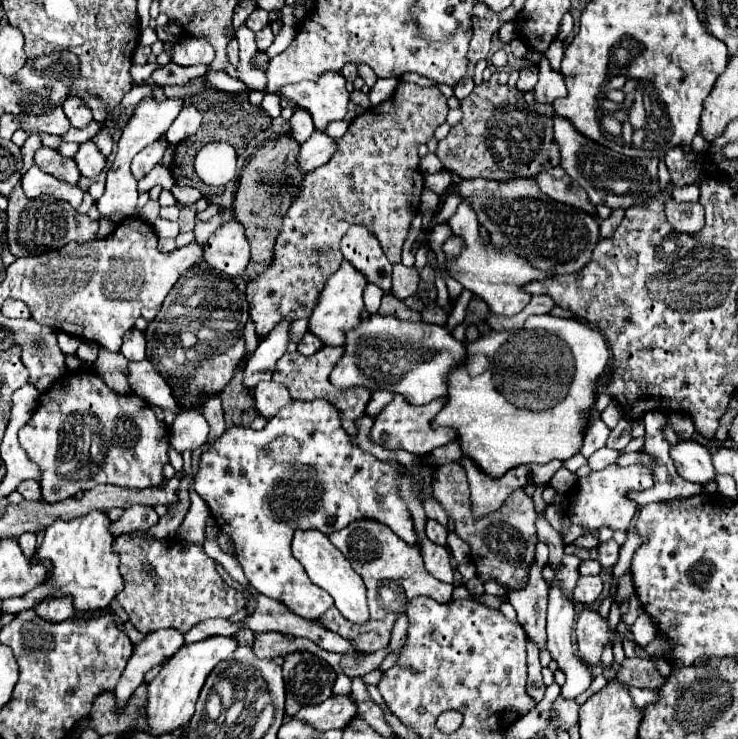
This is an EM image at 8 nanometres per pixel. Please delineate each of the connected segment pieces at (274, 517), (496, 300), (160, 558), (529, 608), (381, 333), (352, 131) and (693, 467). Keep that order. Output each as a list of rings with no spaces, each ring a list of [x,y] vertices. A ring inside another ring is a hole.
[[[324,399],[290,401],[288,407],[280,409],[264,429],[256,431],[252,427],[232,425],[218,439],[210,441],[208,449],[200,455],[200,467],[194,477],[196,493],[208,503],[220,531],[232,539],[234,557],[244,569],[250,585],[258,593],[284,603],[292,613],[306,619],[318,619],[334,603],[324,589],[310,581],[300,562],[292,555],[291,542],[296,527],[318,529],[330,535],[354,519],[368,517],[388,525],[406,543],[418,543],[412,515],[398,493],[400,471],[396,471],[396,467],[390,463],[368,455],[356,447],[352,439],[354,435],[344,431],[340,423],[340,411],[336,411],[332,403],[324,403]]]
[[[462,201],[460,207],[456,209],[456,213],[448,219],[448,223],[452,227],[452,233],[460,235],[466,241],[466,249],[460,253],[460,257],[456,261],[448,261],[448,271],[452,273],[452,277],[458,279],[462,283],[462,287],[466,287],[474,295],[482,297],[488,303],[488,307],[492,309],[492,313],[506,315],[506,317],[520,313],[530,301],[530,295],[522,291],[522,285],[532,279],[544,279],[546,273],[532,269],[524,259],[520,259],[512,251],[496,251],[494,245],[484,245],[478,239],[478,219],[476,219],[476,211],[472,211],[470,203]]]
[[[120,535],[114,541],[114,549],[120,555],[120,573],[124,577],[124,589],[122,595],[118,595],[118,601],[128,613],[130,623],[142,633],[168,627],[186,633],[204,619],[228,619],[246,605],[244,593],[224,583],[216,571],[216,563],[204,553],[202,545],[192,545],[178,537],[160,541],[142,535]],[[144,561],[154,567],[156,577],[144,573]]]
[[[539,541],[536,544],[534,563],[528,569],[526,587],[514,589],[508,593],[510,605],[518,613],[518,623],[524,627],[526,635],[538,643],[540,649],[546,647],[546,605],[548,605],[548,583],[542,577],[544,567],[548,565],[548,546]]]
[[[370,315],[368,321],[362,321],[356,329],[348,331],[344,351],[344,357],[330,375],[330,381],[336,387],[346,389],[360,385],[372,391],[392,389],[414,405],[426,405],[432,399],[446,395],[448,375],[466,363],[466,345],[456,341],[444,327],[426,321],[398,321],[396,317],[382,315]],[[366,349],[378,353],[376,365],[364,357]]]
[[[400,83],[398,89],[394,91],[394,97],[392,97],[392,99],[388,99],[388,101],[384,101],[384,103],[368,109],[366,113],[362,113],[360,117],[356,117],[356,119],[352,121],[352,125],[348,127],[346,135],[340,137],[340,139],[336,139],[338,151],[334,153],[334,157],[332,157],[324,167],[318,167],[316,171],[312,171],[312,173],[306,175],[306,179],[304,179],[304,183],[302,183],[300,195],[294,199],[292,207],[290,207],[288,213],[284,215],[282,229],[280,229],[280,235],[278,235],[276,247],[274,247],[276,253],[274,253],[272,265],[268,267],[268,271],[264,271],[262,275],[258,275],[254,281],[248,281],[246,295],[248,295],[248,303],[250,303],[250,317],[252,317],[254,323],[256,323],[256,333],[258,333],[258,337],[268,335],[268,331],[272,331],[272,327],[280,321],[280,317],[282,317],[282,319],[300,319],[300,317],[310,317],[310,315],[312,315],[312,311],[314,311],[314,307],[316,307],[316,299],[320,297],[320,291],[324,289],[324,283],[328,281],[328,275],[332,275],[332,273],[340,267],[340,239],[344,237],[344,233],[346,233],[346,229],[348,229],[350,225],[362,224],[368,227],[368,229],[372,231],[372,234],[380,241],[388,260],[393,265],[400,261],[402,243],[404,243],[404,239],[406,239],[406,235],[408,235],[408,229],[410,229],[410,223],[412,223],[414,215],[418,213],[420,195],[422,195],[422,189],[424,189],[424,177],[422,177],[422,173],[420,173],[420,159],[418,159],[418,145],[428,143],[428,141],[432,139],[434,129],[446,121],[448,109],[450,109],[450,107],[448,107],[448,101],[446,101],[446,97],[438,91],[438,87],[420,87],[420,85],[414,85],[414,83]]]
[[[678,437],[678,441],[670,447],[670,455],[674,459],[678,473],[684,479],[690,479],[692,483],[704,485],[706,481],[716,477],[708,447],[704,447],[702,443],[694,441],[694,439]]]

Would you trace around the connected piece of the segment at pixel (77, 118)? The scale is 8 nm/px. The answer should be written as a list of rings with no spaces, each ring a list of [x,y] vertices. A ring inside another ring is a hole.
[[[68,97],[64,101],[64,113],[68,115],[72,127],[86,127],[92,121],[92,111],[80,97]]]

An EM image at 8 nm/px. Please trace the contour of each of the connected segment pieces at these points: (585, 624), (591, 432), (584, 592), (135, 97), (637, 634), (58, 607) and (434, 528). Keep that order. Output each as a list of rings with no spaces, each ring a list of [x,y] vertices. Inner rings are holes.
[[[584,609],[576,621],[578,653],[586,665],[594,667],[600,663],[602,651],[606,645],[614,645],[616,631],[608,627],[608,619],[594,609]]]
[[[602,419],[594,421],[594,423],[588,427],[588,431],[586,431],[586,437],[584,437],[584,443],[582,443],[580,453],[582,453],[584,457],[590,457],[594,451],[606,447],[608,435],[610,435],[608,425],[606,425]]]
[[[580,575],[574,587],[574,599],[582,603],[594,603],[602,593],[602,579],[600,575]]]
[[[133,86],[133,88],[123,97],[121,105],[125,108],[136,107],[142,98],[152,92],[150,86]]]
[[[640,613],[636,623],[630,627],[630,631],[638,645],[648,645],[650,641],[654,641],[658,637],[658,627],[648,613]]]
[[[56,597],[56,599],[44,599],[34,607],[34,611],[50,621],[66,621],[76,615],[76,609],[72,607],[72,599],[68,597]]]
[[[428,519],[428,523],[426,523],[426,535],[428,535],[428,539],[430,539],[432,543],[436,543],[436,545],[446,545],[446,535],[448,535],[448,531],[446,531],[446,527],[440,525],[438,521]]]

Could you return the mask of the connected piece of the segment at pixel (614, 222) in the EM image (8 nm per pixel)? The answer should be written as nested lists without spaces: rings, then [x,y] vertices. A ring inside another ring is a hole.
[[[614,209],[612,215],[600,223],[600,237],[602,237],[602,239],[604,239],[604,237],[612,237],[614,229],[616,229],[616,227],[622,223],[622,219],[624,219],[624,213],[626,213],[624,209]]]

